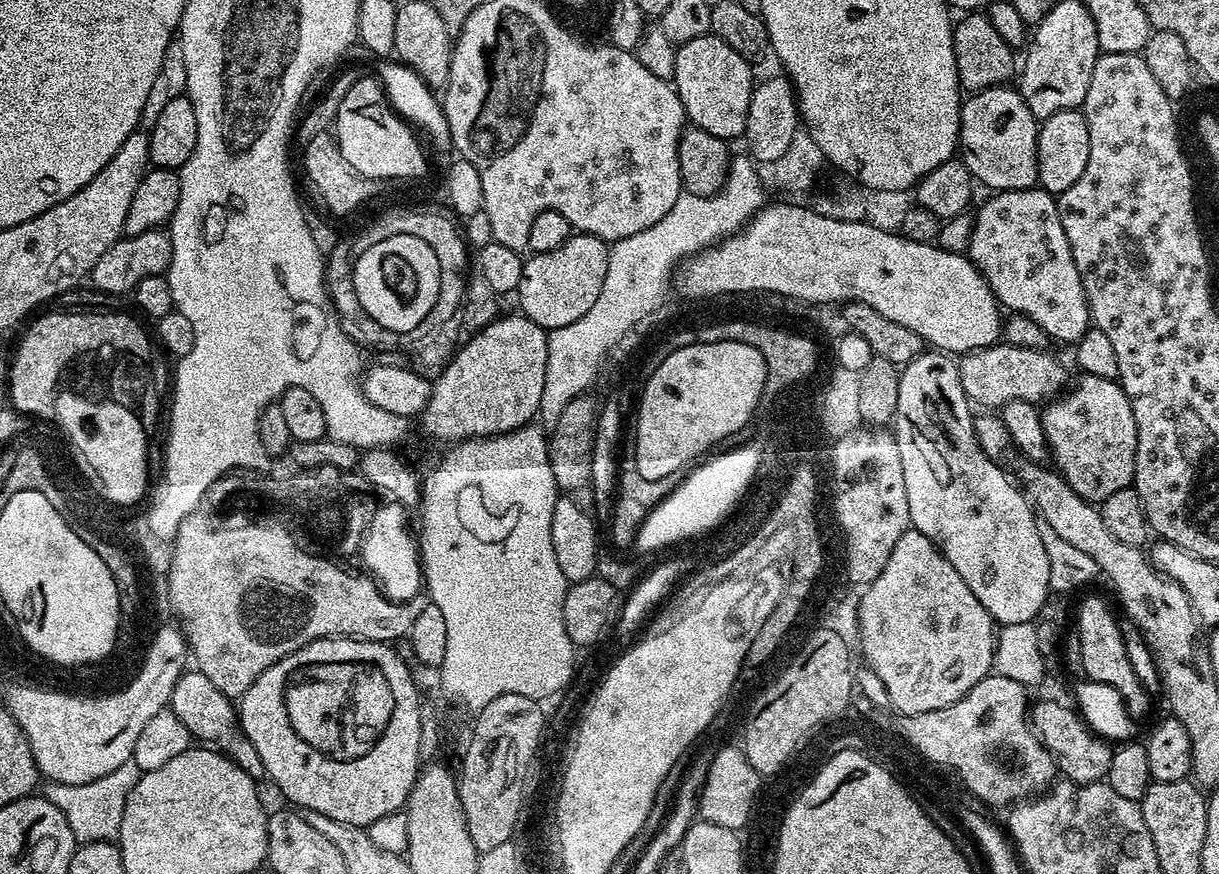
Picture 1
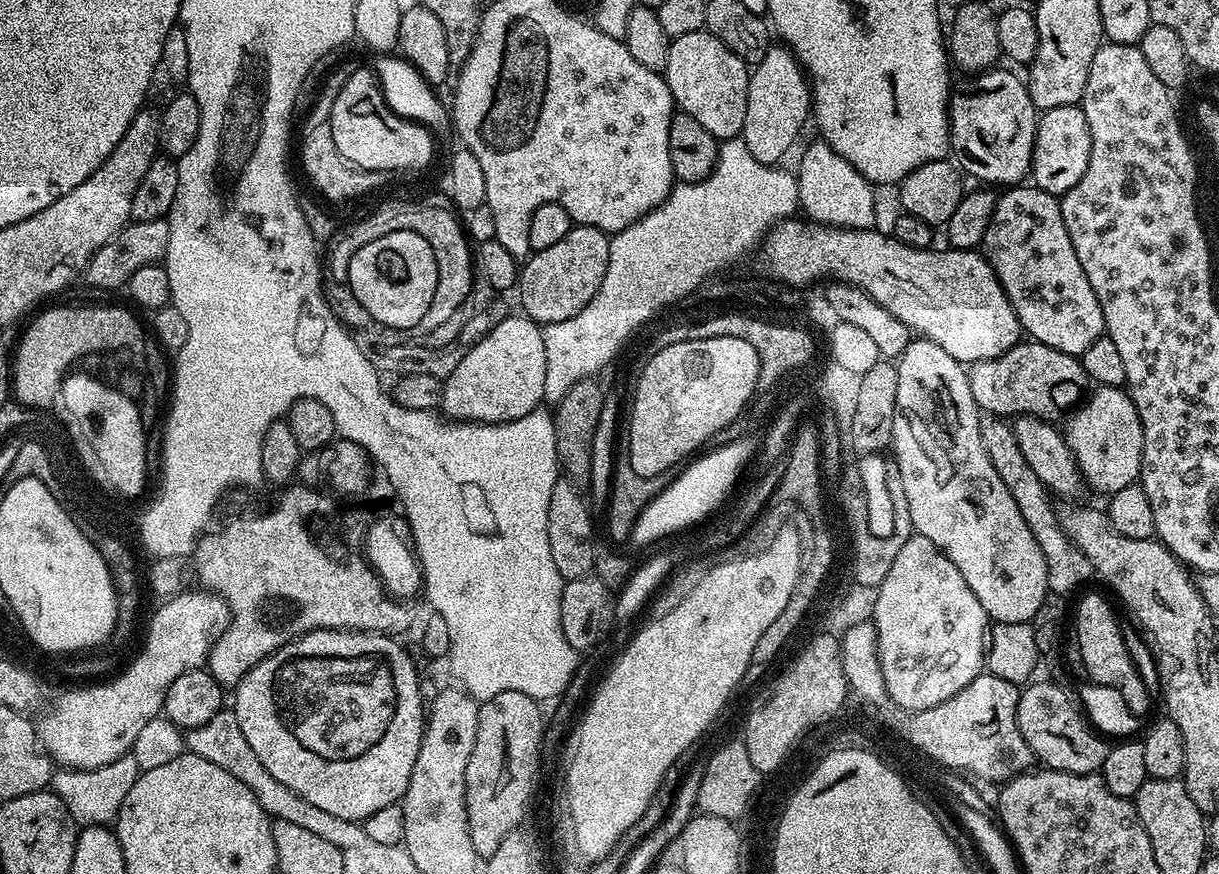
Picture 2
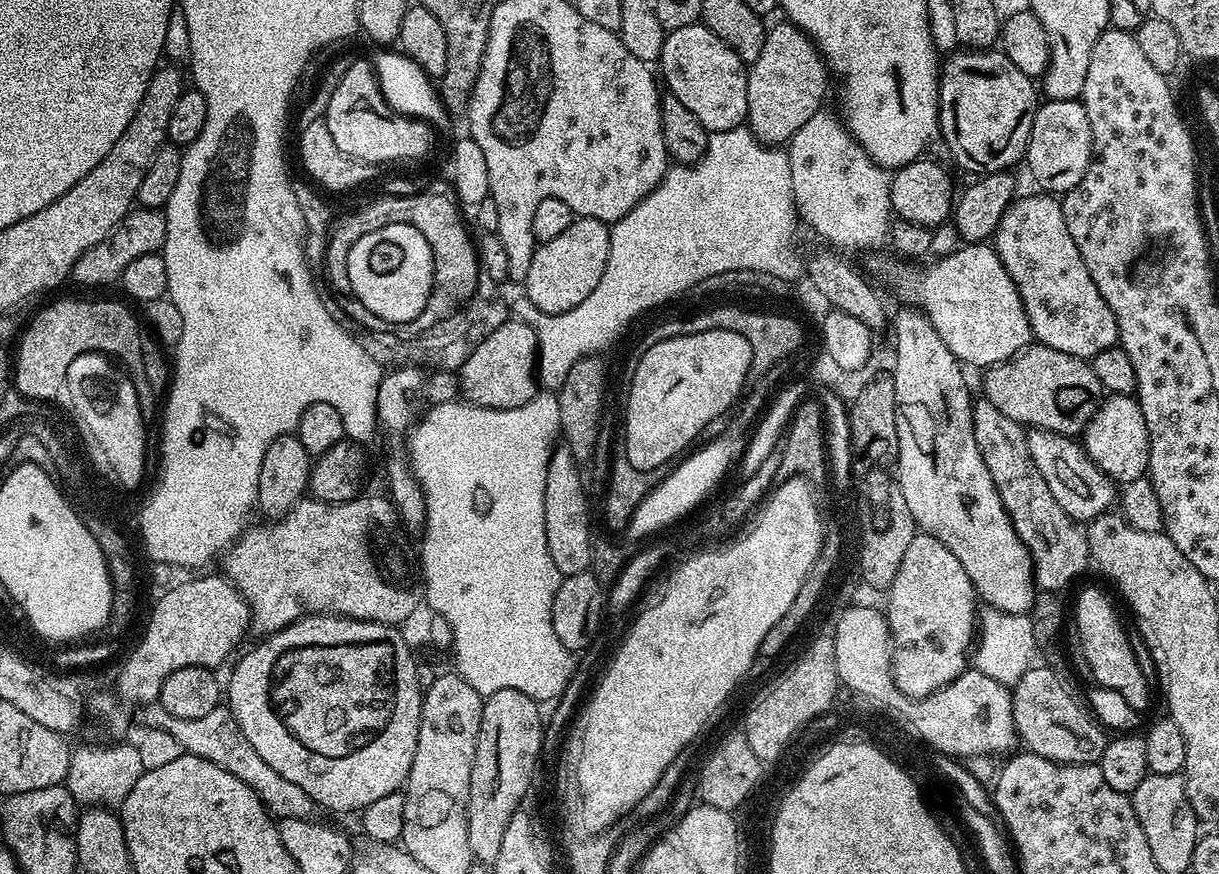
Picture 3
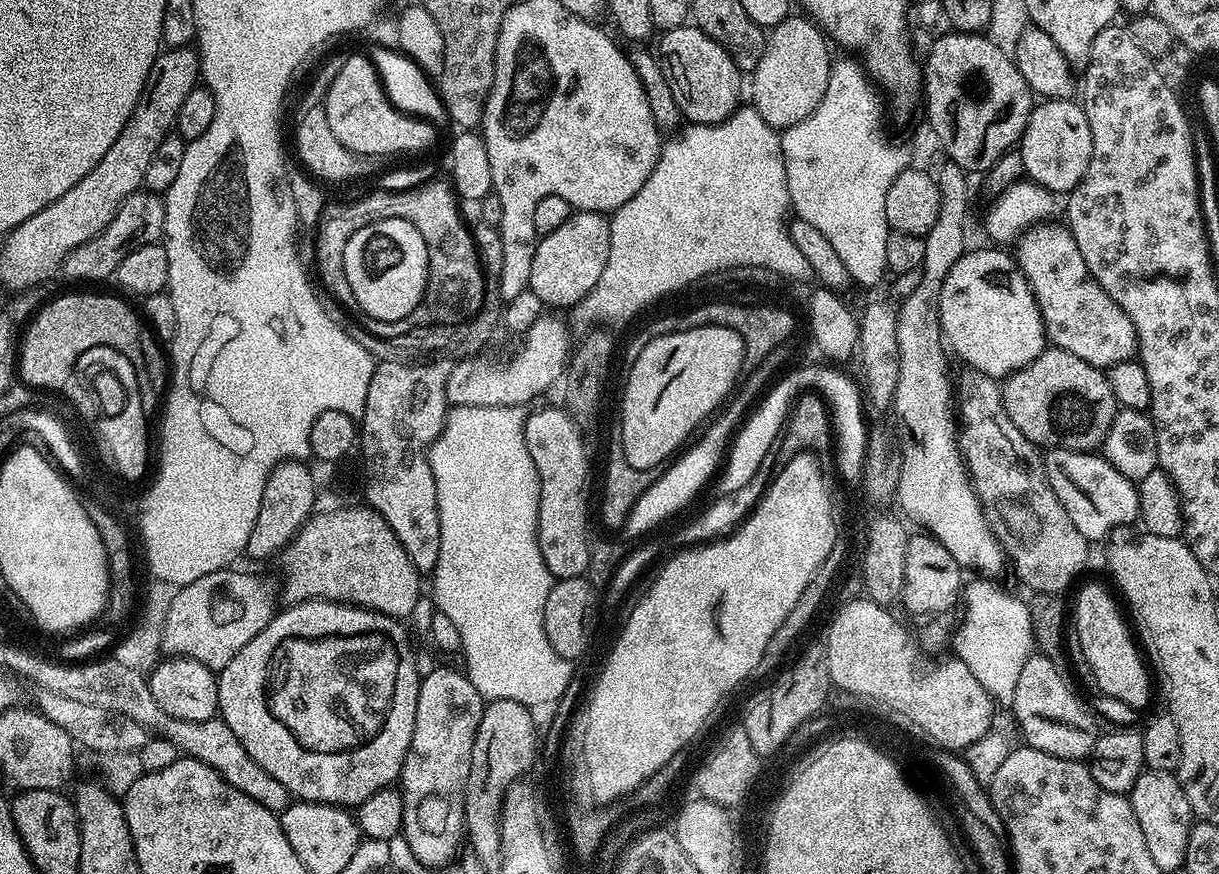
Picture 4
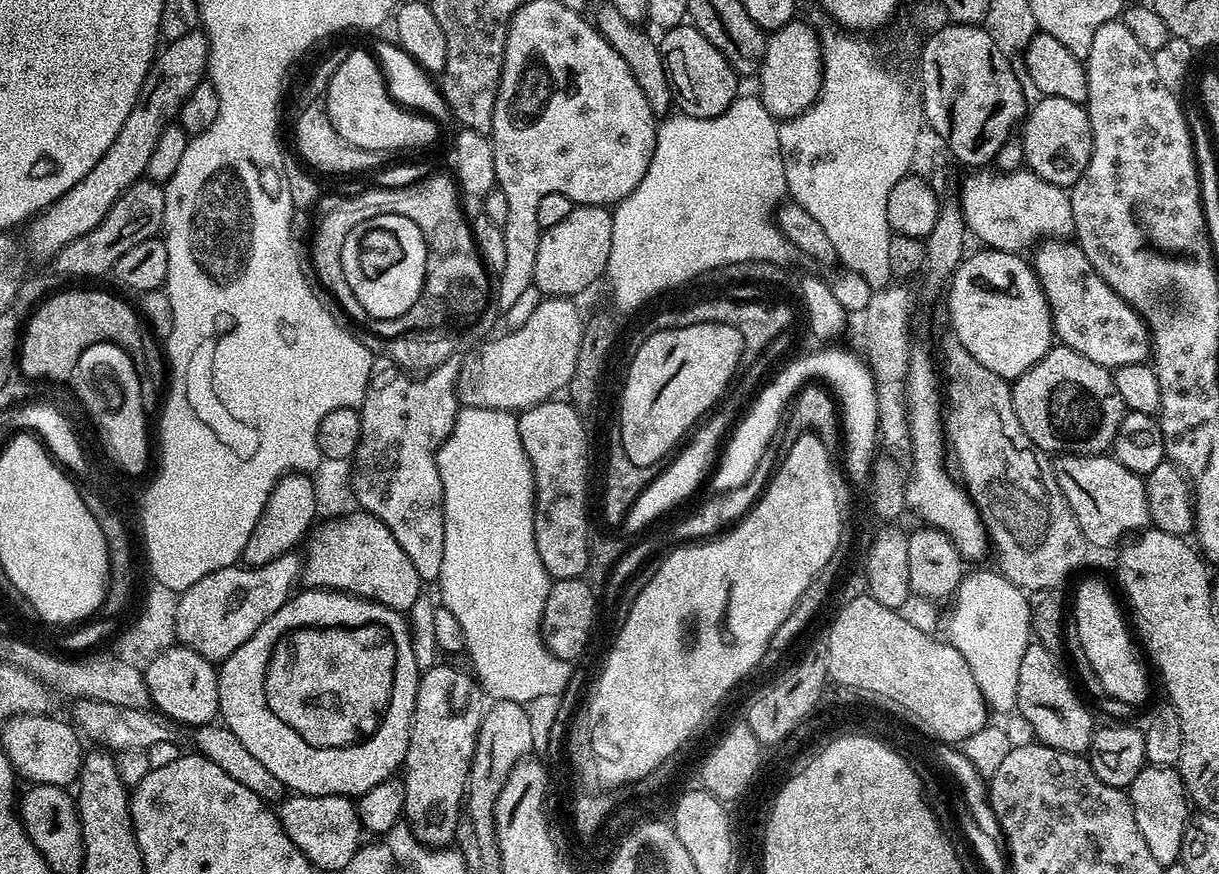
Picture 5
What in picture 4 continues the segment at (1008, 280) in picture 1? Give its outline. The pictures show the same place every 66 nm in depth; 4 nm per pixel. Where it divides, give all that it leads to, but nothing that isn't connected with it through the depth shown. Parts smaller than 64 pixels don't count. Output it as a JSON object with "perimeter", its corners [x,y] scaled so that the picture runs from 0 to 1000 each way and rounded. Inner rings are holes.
{"perimeter":[[[852,254],[839,262],[832,279],[833,281],[832,296],[850,342],[850,349],[856,370],[857,386],[865,397],[884,405],[888,414],[894,414],[894,419],[898,421],[907,423],[917,414],[929,411],[934,399],[932,379],[927,364],[924,364],[920,350],[917,350],[917,346],[914,346],[914,341],[911,341],[911,336],[907,336],[907,332],[901,327],[894,309],[891,309],[891,300],[888,300],[888,291],[884,287],[884,277],[881,277],[879,264],[872,255],[860,255],[863,254]]]}

